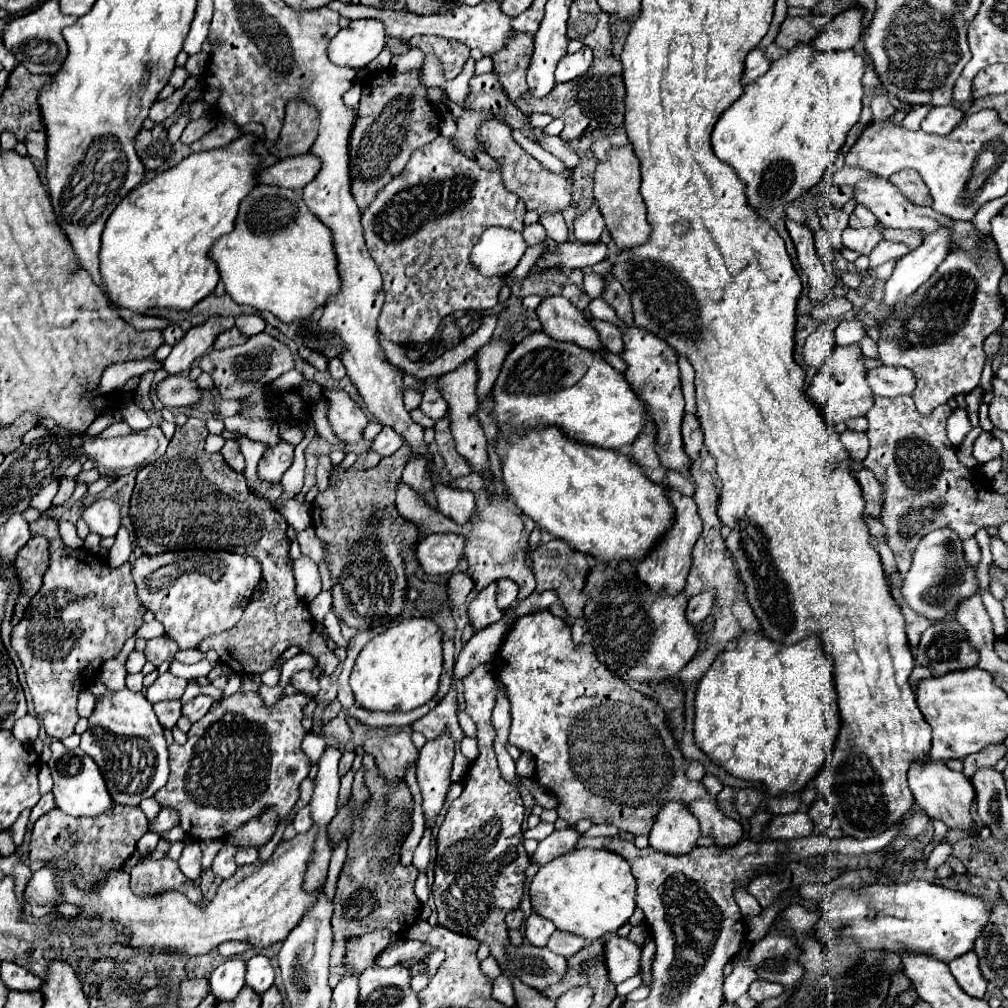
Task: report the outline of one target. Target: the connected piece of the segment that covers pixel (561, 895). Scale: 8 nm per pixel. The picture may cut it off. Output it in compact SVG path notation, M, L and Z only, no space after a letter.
M574 849L568 851L566 855L556 857L552 863L546 863L538 869L536 877L530 883L530 903L532 909L550 919L556 929L566 931L566 933L574 933L586 941L594 941L600 939L604 935L616 933L634 913L634 891L636 891L636 881L630 873L630 865L628 861L624 861L624 857L606 851L606 849Z

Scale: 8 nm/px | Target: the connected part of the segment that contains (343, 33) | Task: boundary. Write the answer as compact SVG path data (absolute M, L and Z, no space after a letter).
M356 19L348 27L340 29L330 45L328 59L334 65L344 65L352 69L366 67L384 49L386 31L376 19Z

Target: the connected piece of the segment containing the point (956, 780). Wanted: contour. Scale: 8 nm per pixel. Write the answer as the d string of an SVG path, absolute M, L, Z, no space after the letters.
M926 761L924 765L912 765L912 769L908 771L908 785L910 785L910 791L916 803L932 819L940 819L946 827L954 831L966 831L968 835L976 835L974 821L970 815L972 801L974 801L974 789L964 773L954 773L944 763Z

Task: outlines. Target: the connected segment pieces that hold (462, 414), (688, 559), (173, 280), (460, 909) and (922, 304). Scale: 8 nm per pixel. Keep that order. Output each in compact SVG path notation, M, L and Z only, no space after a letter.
M476 357L462 363L456 371L438 377L438 389L440 389L442 397L448 401L448 415L452 421L450 429L452 429L458 453L472 465L474 471L486 471L490 465L488 465L488 453L486 453L486 437L484 437L484 431L482 431L478 417L476 417L476 409L478 409L476 383L478 383Z
M668 489L668 495L672 505L676 507L674 527L660 539L660 543L650 551L650 555L636 565L636 575L640 577L640 581L644 581L650 587L654 595L678 595L684 591L686 577L692 567L692 547L702 533L702 521L694 499L684 497L676 489Z
M242 135L224 149L192 153L190 157L182 159L180 165L174 165L144 185L132 189L120 201L106 221L100 247L100 275L112 307L116 305L130 309L136 315L146 315L148 309L188 311L214 291L220 275L216 265L208 259L208 249L216 239L234 229L240 201L256 185L254 175L260 159L256 153L252 153L254 141L254 135Z
M476 667L468 677L462 679L462 683L466 713L478 727L480 755L470 765L470 773L464 777L464 791L450 803L446 819L438 831L438 857L432 895L442 927L488 943L492 957L502 963L506 959L502 945L508 943L504 917L508 911L520 907L526 879L524 871L530 865L522 837L524 805L518 789L502 779L494 753L496 731L492 727L492 709L498 687L492 667Z
M988 237L984 245L988 245L988 261L972 261L972 257L964 257L964 253L948 255L940 269L936 269L936 273L912 297L908 297L908 301L904 301L904 305L896 305L896 309L892 309L890 317L880 329L882 339L878 341L878 359L882 365L900 365L914 371L918 385L912 393L912 399L920 413L930 413L934 407L948 403L950 397L968 393L980 383L986 361L982 343L990 333L998 331L1006 319L1006 307L1002 305L998 291L998 281L1004 273L1000 273L1000 261L994 257L998 255L996 243L992 237Z

